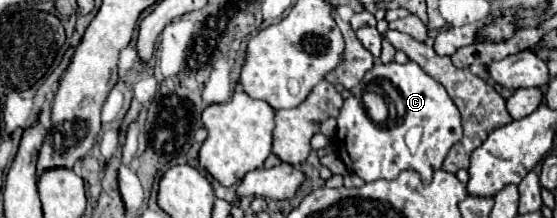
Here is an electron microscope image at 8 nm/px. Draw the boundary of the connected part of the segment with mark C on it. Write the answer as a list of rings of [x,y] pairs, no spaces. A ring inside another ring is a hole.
[[[376,63],[356,89],[352,89],[352,95],[344,99],[344,105],[338,115],[338,129],[336,129],[336,153],[344,161],[344,165],[362,177],[364,181],[376,181],[376,179],[396,179],[400,171],[414,169],[422,175],[424,183],[432,181],[432,173],[442,167],[442,161],[448,153],[448,149],[460,141],[462,137],[462,125],[460,125],[460,111],[448,97],[446,89],[434,81],[430,75],[426,75],[418,63]],[[376,93],[386,109],[388,115],[382,121],[374,121],[368,111],[364,109],[364,95]],[[412,127],[422,127],[422,139],[418,147],[412,151],[406,145],[406,133]]]

